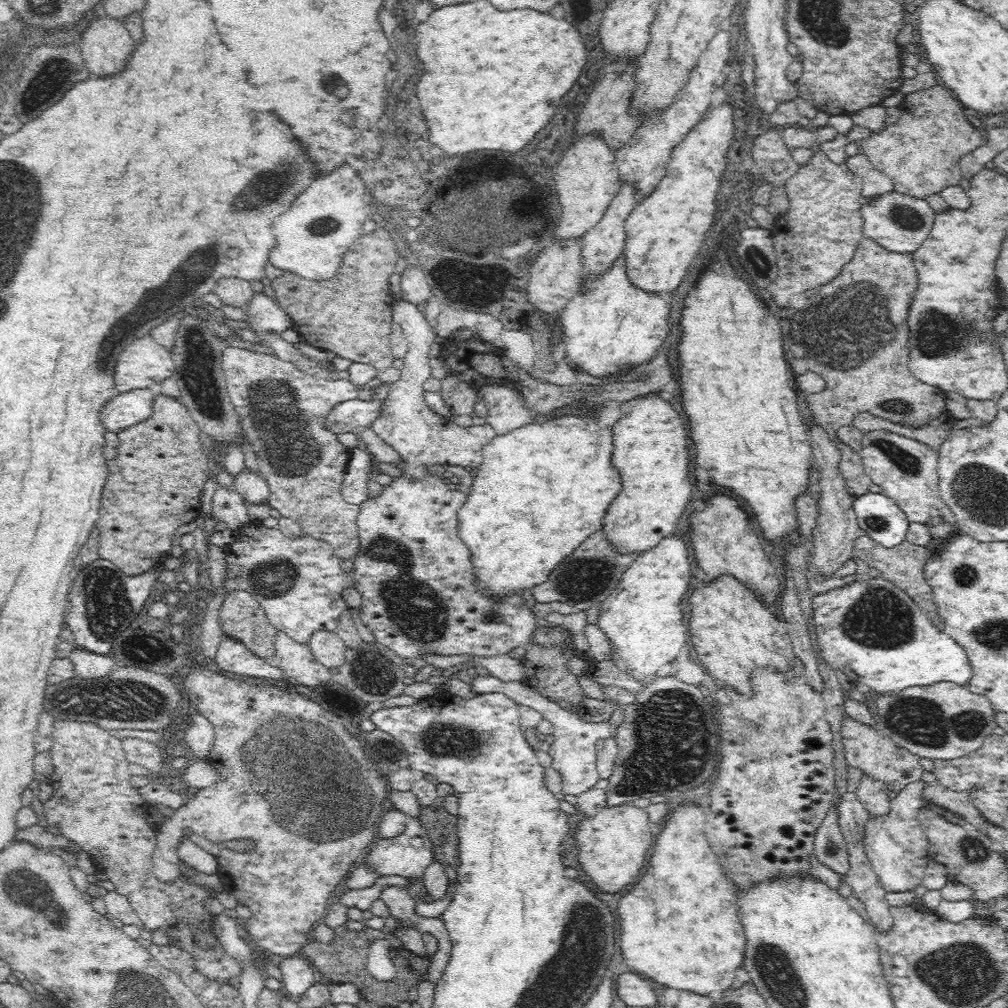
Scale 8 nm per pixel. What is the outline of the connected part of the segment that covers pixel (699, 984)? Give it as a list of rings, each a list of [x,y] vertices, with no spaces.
[[[686,804],[678,808],[655,832],[654,846],[650,850],[650,860],[644,866],[638,884],[630,886],[618,900],[620,914],[620,950],[622,958],[632,970],[652,978],[668,988],[688,990],[694,994],[708,995],[722,992],[732,986],[734,970],[742,966],[744,952],[744,932],[738,922],[737,893],[728,890],[727,878],[721,872],[714,853],[709,849],[705,837],[706,814],[702,808]]]

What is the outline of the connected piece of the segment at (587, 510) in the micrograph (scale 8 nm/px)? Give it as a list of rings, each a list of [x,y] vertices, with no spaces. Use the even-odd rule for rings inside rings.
[[[558,414],[558,416],[548,416],[544,422],[534,420],[531,423],[522,423],[504,434],[497,434],[488,444],[482,446],[482,463],[478,467],[476,476],[473,476],[474,481],[467,494],[466,502],[458,512],[459,535],[472,551],[472,565],[476,569],[474,573],[478,575],[478,586],[482,587],[482,590],[490,592],[490,595],[503,595],[510,591],[518,591],[522,594],[548,577],[547,574],[575,549],[572,546],[578,546],[588,534],[592,534],[592,530],[596,530],[596,526],[602,526],[604,512],[608,510],[608,506],[623,487],[620,472],[612,462],[612,450],[614,450],[612,442],[612,429],[600,426],[597,418],[592,418],[588,414]]]

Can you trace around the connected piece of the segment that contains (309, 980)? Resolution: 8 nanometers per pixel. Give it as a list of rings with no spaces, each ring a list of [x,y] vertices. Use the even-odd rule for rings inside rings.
[[[289,957],[279,964],[282,973],[281,984],[284,996],[297,1000],[302,998],[306,990],[318,979],[314,968],[305,959]]]

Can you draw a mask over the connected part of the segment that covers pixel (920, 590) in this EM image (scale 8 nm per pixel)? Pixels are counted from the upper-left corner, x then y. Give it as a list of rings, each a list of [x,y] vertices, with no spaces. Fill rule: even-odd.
[[[865,535],[855,538],[852,556],[860,558],[868,566],[880,570],[880,577],[891,582],[895,588],[907,594],[917,606],[920,606],[927,613],[935,611],[932,589],[924,578],[924,570],[926,569],[927,562],[934,556],[933,552],[926,550],[924,547],[911,546],[908,541],[901,542],[891,549],[887,549],[885,546],[872,540],[869,535]]]

